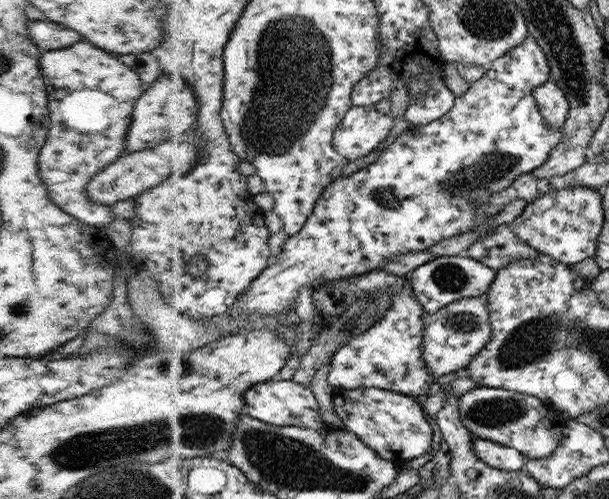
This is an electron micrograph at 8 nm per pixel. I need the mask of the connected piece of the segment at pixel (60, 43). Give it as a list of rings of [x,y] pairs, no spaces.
[[[30,20],[27,22],[30,38],[35,45],[41,47],[41,51],[49,51],[49,49],[59,49],[59,47],[69,47],[77,41],[81,41],[79,33],[75,33],[73,29],[67,27],[59,27],[51,21]]]

